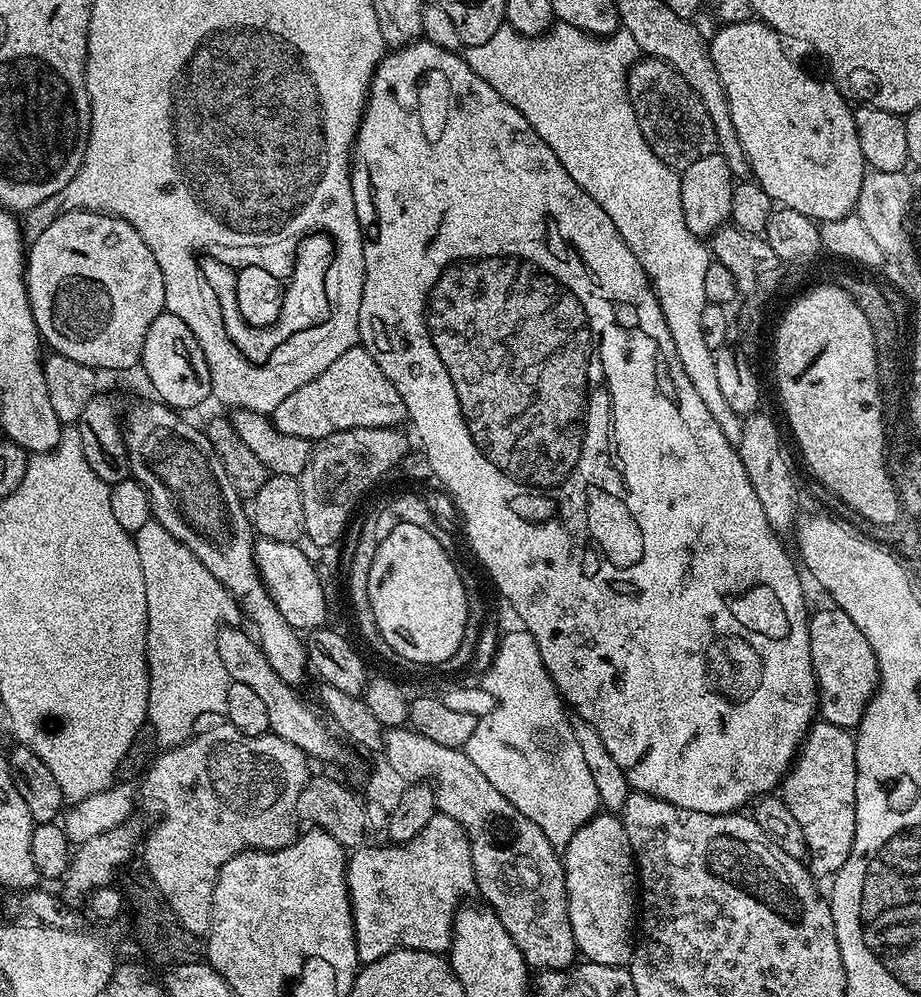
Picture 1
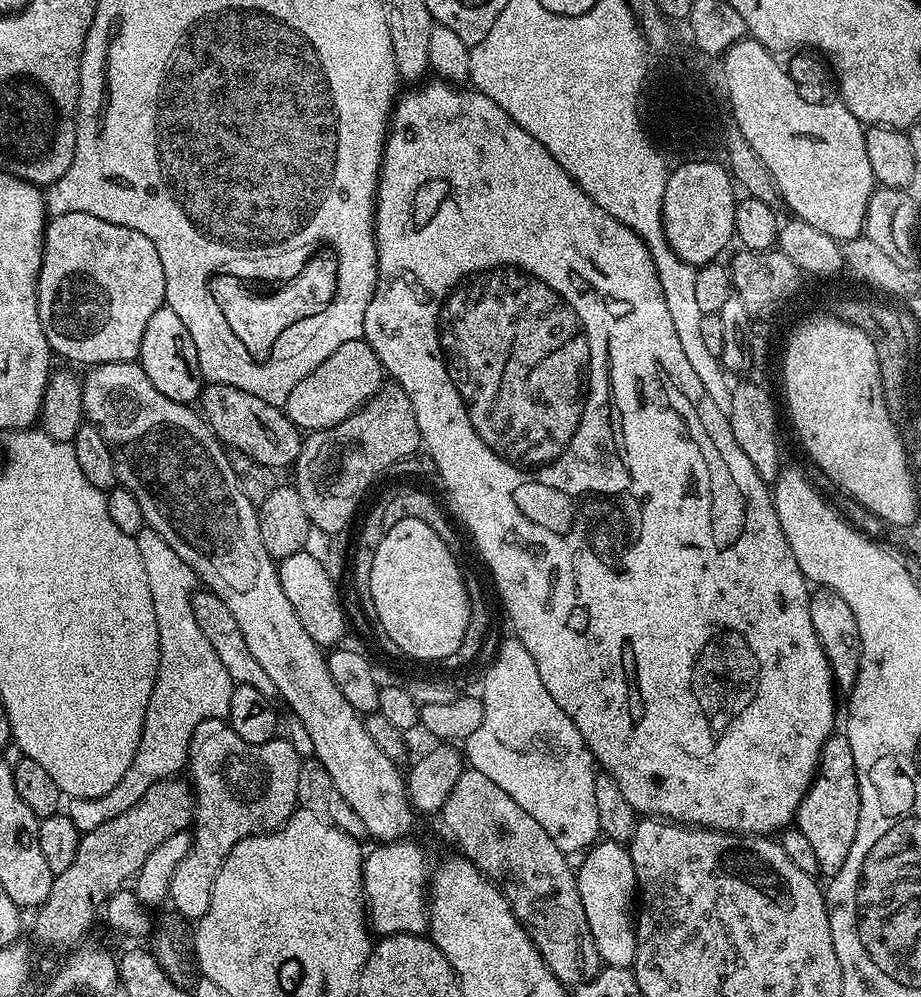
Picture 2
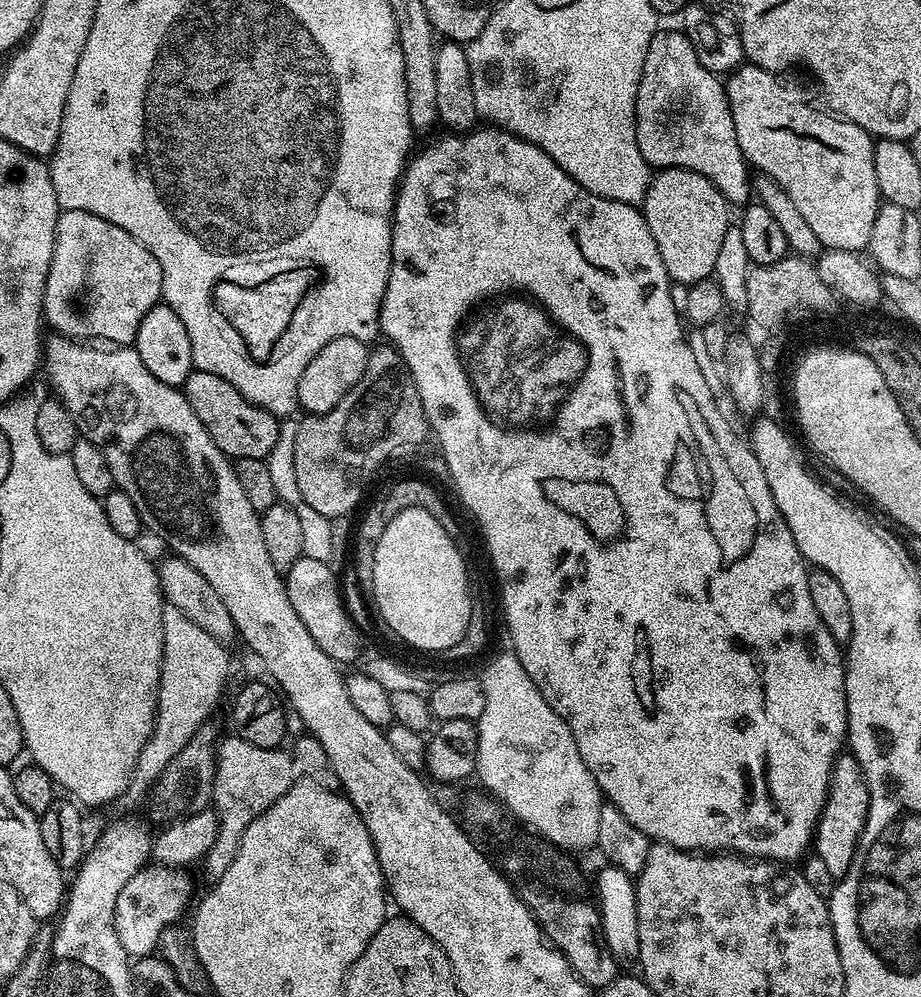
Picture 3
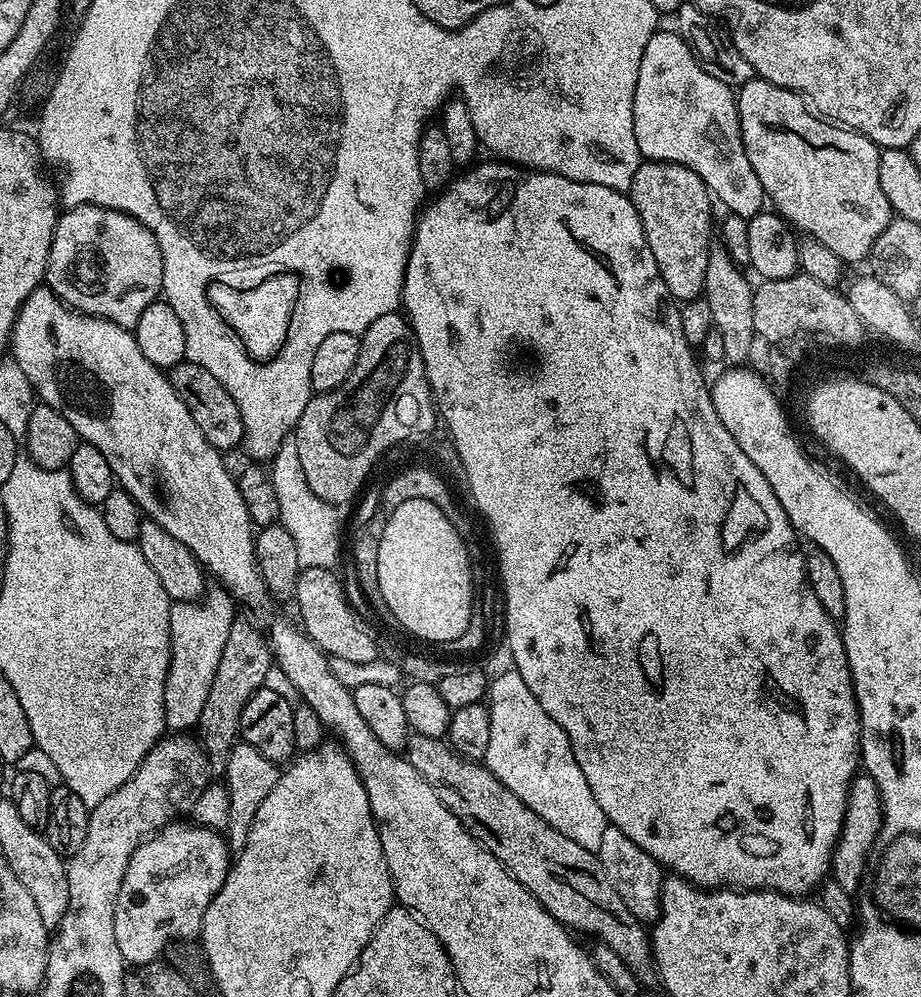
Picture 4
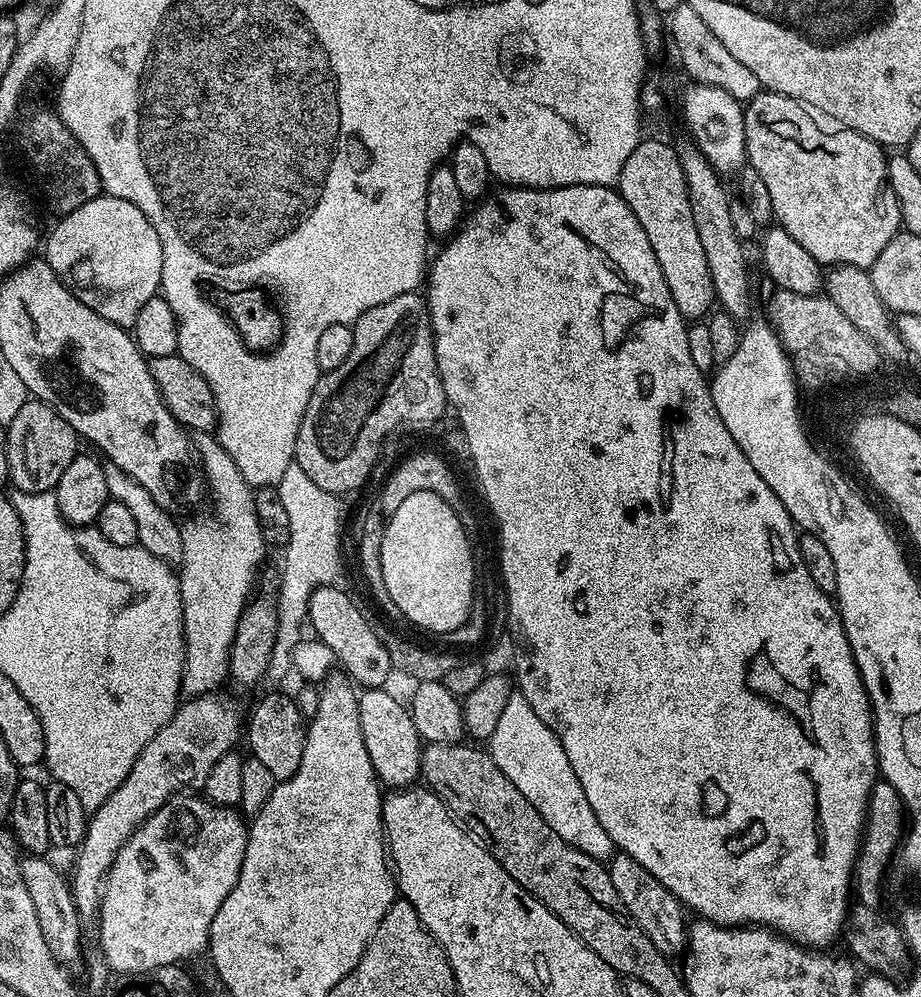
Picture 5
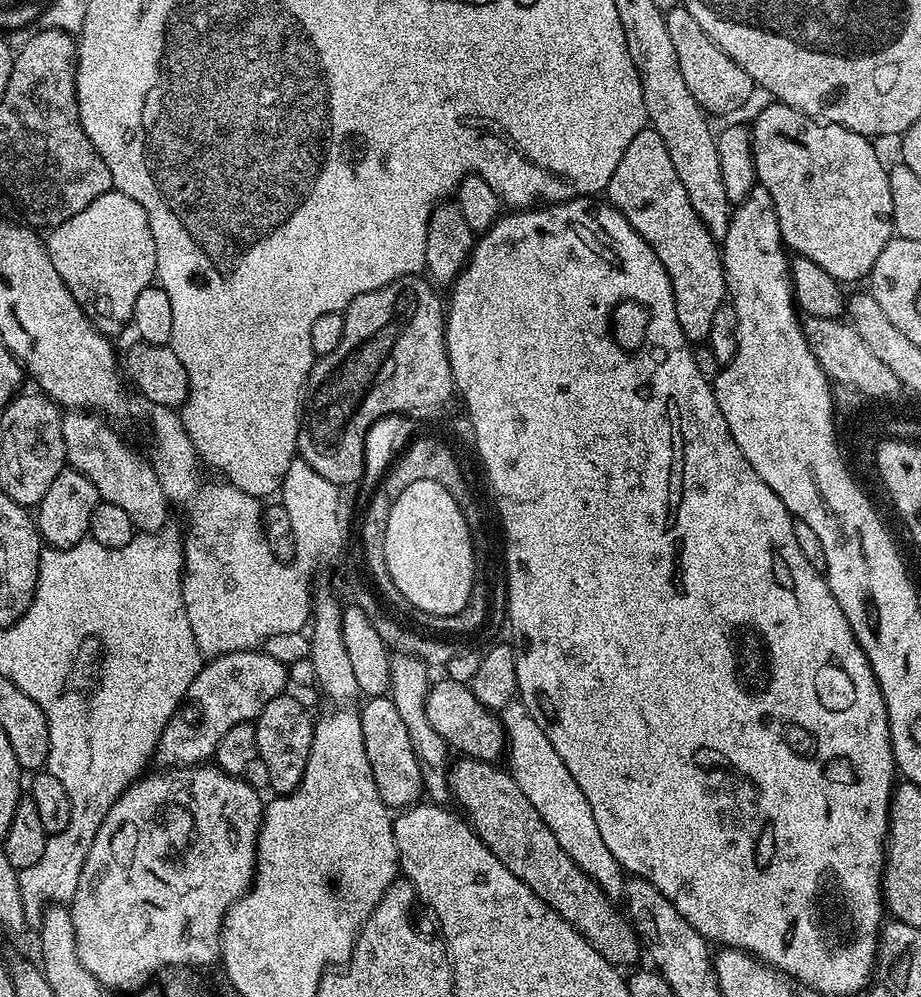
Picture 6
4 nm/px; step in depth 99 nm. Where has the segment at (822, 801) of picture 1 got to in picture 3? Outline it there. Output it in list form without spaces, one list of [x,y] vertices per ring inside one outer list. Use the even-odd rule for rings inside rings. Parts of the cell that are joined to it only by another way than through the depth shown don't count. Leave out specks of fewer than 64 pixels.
[[[851,754],[837,755],[828,774],[826,802],[820,809],[820,820],[814,829],[814,852],[818,858],[822,858],[823,864],[827,865],[835,878],[844,876],[846,870],[850,870],[850,862],[854,862],[856,847],[868,821],[869,810],[870,790],[866,786],[866,778],[858,758]]]

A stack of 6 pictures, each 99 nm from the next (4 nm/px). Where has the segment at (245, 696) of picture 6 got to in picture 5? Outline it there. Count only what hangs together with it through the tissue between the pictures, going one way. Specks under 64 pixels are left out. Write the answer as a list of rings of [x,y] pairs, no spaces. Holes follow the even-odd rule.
[[[217,690],[205,696],[185,699],[170,722],[166,722],[166,726],[162,726],[150,742],[146,742],[146,750],[138,754],[138,762],[134,762],[122,786],[118,786],[118,790],[114,790],[114,794],[110,794],[110,798],[106,798],[106,802],[102,802],[102,806],[87,817],[84,839],[75,853],[76,869],[72,876],[70,872],[74,906],[81,921],[95,921],[99,917],[104,880],[118,850],[122,850],[124,843],[136,833],[136,827],[173,796],[185,790],[203,789],[210,770],[214,770],[214,762],[237,747],[236,739],[242,736],[240,708],[222,693]]]

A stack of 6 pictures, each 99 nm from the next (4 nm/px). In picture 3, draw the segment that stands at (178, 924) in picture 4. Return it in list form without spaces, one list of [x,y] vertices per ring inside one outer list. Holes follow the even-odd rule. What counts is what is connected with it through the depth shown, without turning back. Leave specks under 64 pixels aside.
[[[145,866],[138,874],[134,874],[134,878],[130,878],[130,882],[126,882],[122,894],[118,894],[118,902],[114,906],[114,926],[118,930],[118,942],[122,942],[129,957],[153,955],[157,951],[162,930],[166,930],[170,924],[178,924],[185,919],[193,900],[192,880],[184,872],[187,871],[177,870],[172,866]]]

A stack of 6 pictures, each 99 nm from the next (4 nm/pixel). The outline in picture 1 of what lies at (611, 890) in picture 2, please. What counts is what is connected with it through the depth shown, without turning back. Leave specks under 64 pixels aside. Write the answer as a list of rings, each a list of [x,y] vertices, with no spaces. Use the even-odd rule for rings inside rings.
[[[597,814],[583,824],[562,850],[564,885],[576,951],[587,963],[623,968],[634,951],[634,925],[638,920],[638,873],[624,821],[616,814]]]

